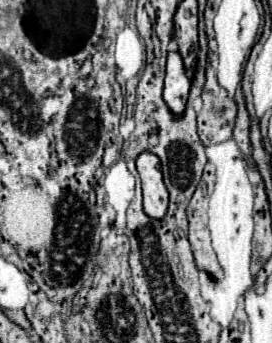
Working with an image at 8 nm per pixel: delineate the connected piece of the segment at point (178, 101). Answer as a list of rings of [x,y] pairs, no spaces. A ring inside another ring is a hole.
[[[171,51],[167,57],[167,75],[165,75],[165,89],[163,99],[175,115],[181,115],[189,95],[189,77],[183,65],[183,59],[177,51]]]

